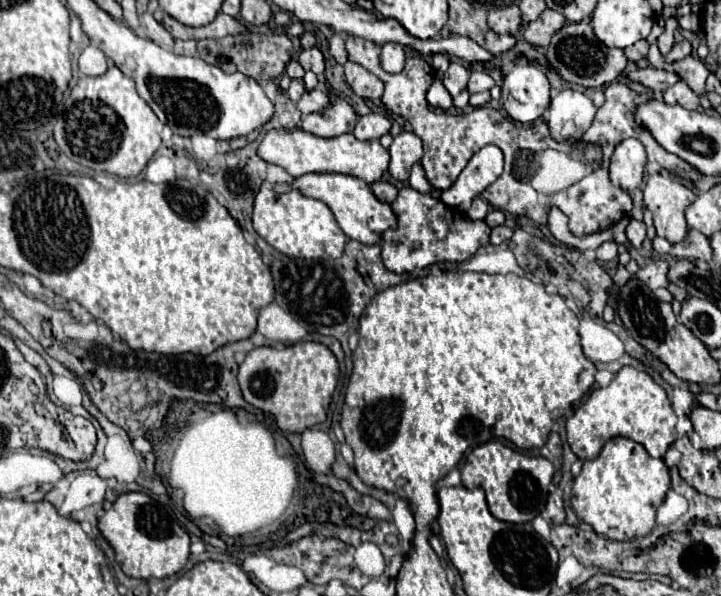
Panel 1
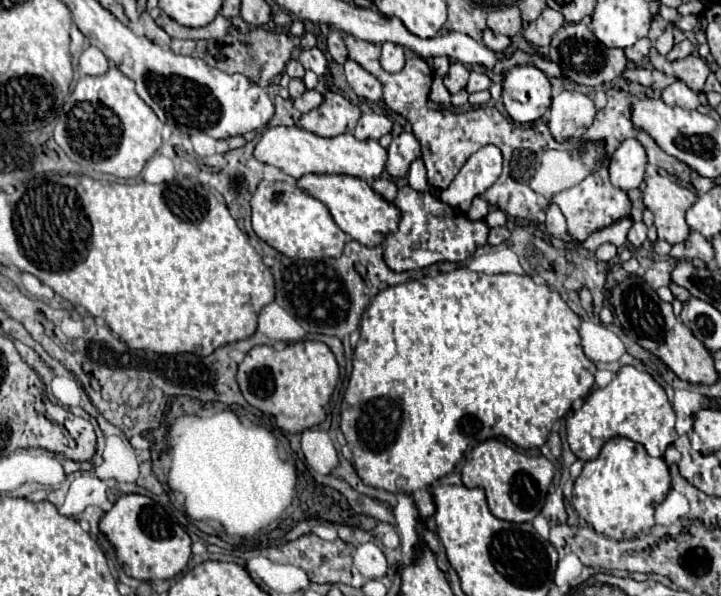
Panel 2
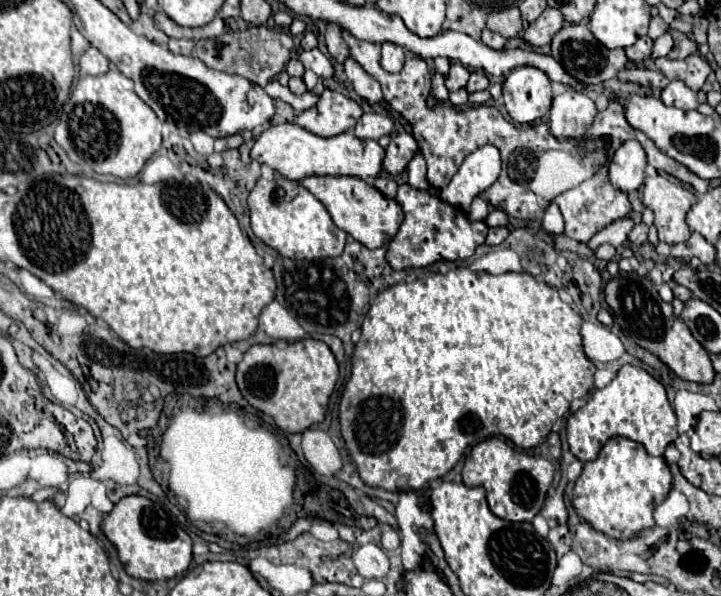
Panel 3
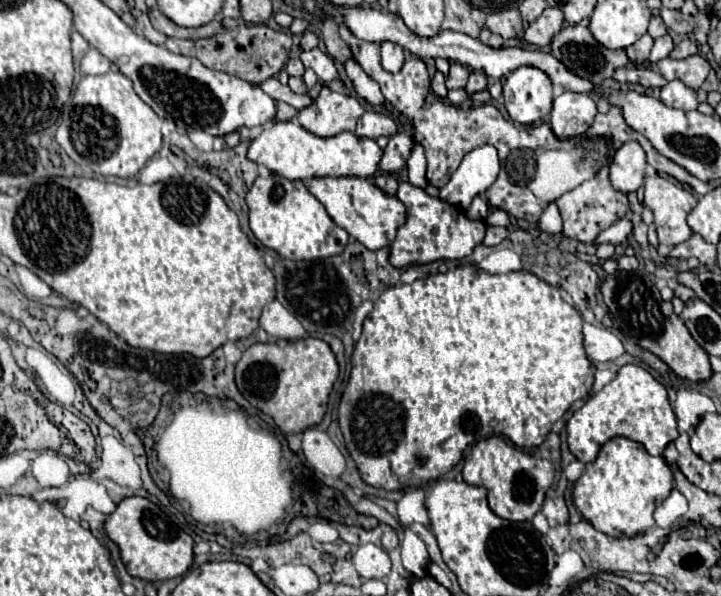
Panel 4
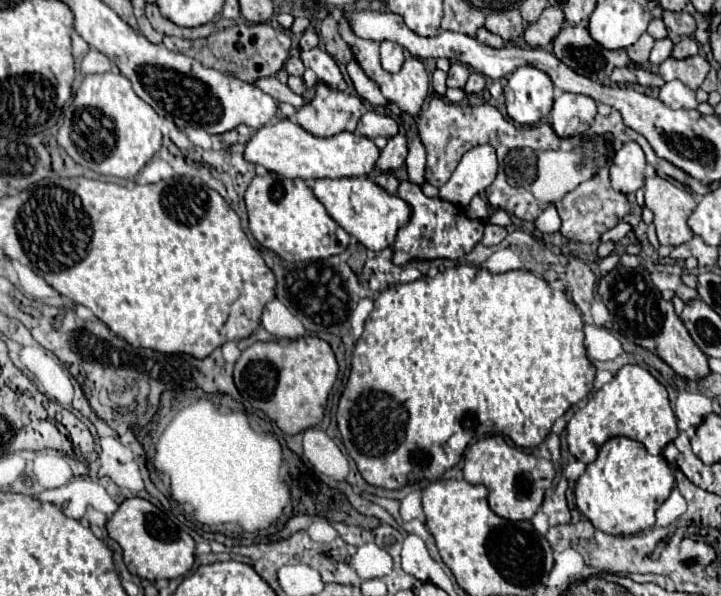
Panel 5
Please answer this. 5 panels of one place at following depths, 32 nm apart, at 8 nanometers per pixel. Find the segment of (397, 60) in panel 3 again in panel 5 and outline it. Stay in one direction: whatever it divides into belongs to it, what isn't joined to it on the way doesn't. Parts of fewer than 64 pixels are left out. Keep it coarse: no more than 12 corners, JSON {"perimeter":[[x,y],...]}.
{"perimeter":[[380,42],[382,68],[398,72],[404,64],[404,48]]}

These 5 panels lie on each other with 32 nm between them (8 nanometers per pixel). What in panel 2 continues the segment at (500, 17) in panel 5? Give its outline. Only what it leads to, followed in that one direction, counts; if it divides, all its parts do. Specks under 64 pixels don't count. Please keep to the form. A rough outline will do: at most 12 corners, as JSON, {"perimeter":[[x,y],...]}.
{"perimeter":[[518,6],[488,14],[488,28],[504,36],[522,30]]}

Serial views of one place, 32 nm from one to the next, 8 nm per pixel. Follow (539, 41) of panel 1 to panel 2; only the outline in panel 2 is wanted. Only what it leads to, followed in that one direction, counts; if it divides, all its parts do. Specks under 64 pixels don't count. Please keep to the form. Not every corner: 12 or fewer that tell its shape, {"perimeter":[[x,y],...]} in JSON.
{"perimeter":[[546,8],[524,30],[532,46],[548,46],[564,26],[558,10]]}

